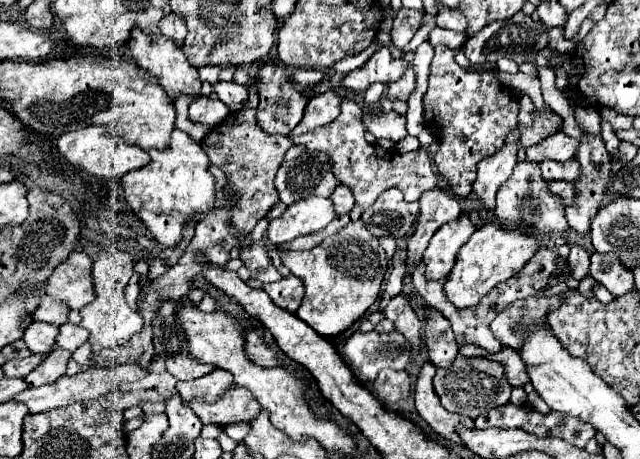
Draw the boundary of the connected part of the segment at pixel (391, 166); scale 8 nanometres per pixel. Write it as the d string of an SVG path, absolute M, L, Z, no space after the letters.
M343 99L341 103L341 113L335 121L331 121L329 125L325 127L319 127L307 135L301 135L295 139L295 143L303 143L309 151L323 151L327 155L327 161L331 165L331 173L335 173L335 177L351 187L353 191L353 197L355 197L355 207L351 209L351 213L347 215L341 215L341 217L335 217L325 229L317 231L317 233L311 233L311 235L305 235L305 237L297 237L289 243L283 243L281 249L299 249L299 251L305 251L305 249L313 249L315 245L319 245L327 235L333 235L337 233L341 227L345 227L347 223L355 221L361 217L361 213L373 205L375 197L379 193L383 193L385 189L389 187L399 187L403 193L407 193L407 201L417 201L421 197L423 191L427 189L433 189L437 185L437 173L433 169L433 163L429 161L429 155L423 147L419 147L417 151L411 151L411 153L399 153L399 151L389 151L389 149L383 149L381 145L371 145L365 141L365 129L363 129L363 123L361 123L361 107L349 99Z

